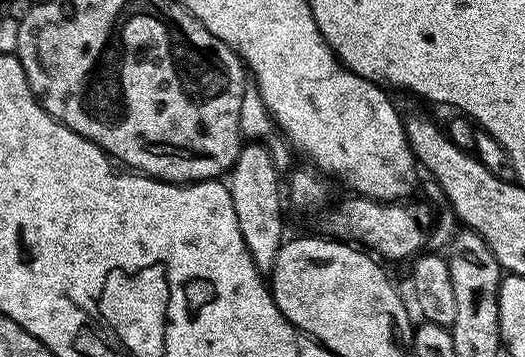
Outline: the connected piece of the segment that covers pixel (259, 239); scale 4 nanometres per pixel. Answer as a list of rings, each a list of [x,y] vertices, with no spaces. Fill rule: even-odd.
[[[247,143],[240,148],[235,165],[229,174],[229,188],[233,199],[233,211],[237,211],[237,227],[241,227],[245,247],[259,272],[264,275],[270,274],[277,259],[277,251],[285,240],[285,193],[281,188],[281,171],[273,167],[273,159],[269,159],[269,151],[265,146],[261,143]]]

